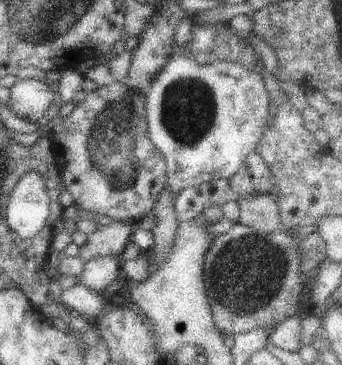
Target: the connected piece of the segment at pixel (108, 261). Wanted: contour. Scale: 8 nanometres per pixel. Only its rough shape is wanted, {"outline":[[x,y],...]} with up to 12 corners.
{"outline":[[121,257],[85,261],[80,284],[102,295],[122,276]]}

